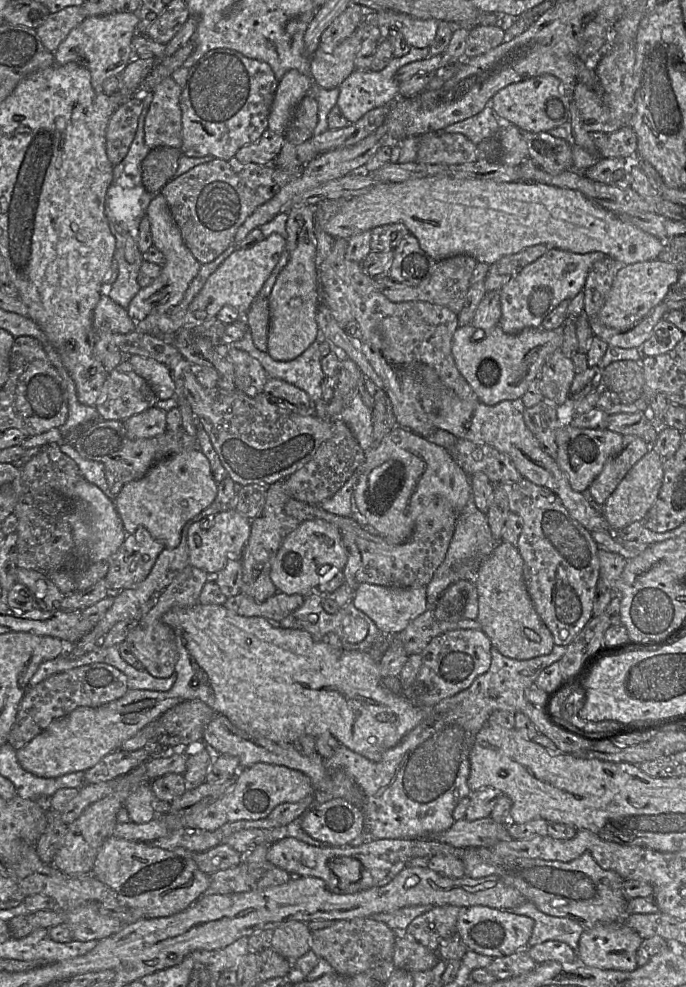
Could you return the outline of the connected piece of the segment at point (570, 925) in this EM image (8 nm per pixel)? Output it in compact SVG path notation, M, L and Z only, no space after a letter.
M528 900L509 911L533 919L534 926L528 947L548 940L556 940L568 944L578 956L579 938L585 928L577 921L567 917L548 915Z

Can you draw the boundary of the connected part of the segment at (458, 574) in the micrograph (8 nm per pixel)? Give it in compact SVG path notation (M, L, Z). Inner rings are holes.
M471 496L465 508L458 514L455 531L445 560L437 568L432 580L426 586L429 606L434 606L451 584L462 579L474 580L481 561L492 553L497 543L491 533L487 514L477 508Z

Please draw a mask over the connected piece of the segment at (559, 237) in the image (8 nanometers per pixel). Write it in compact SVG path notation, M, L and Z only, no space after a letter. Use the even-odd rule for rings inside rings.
M429 176L410 179L397 183L380 183L367 193L348 199L341 210L327 221L324 226L324 230L335 239L349 239L360 232L373 230L379 226L395 223L404 224L408 228L409 232L417 238L420 247L437 262L455 255L470 255L474 257L478 262L492 265L502 257L509 254L519 252L525 248L537 244L545 244L550 248L558 248L580 254L589 252L602 252L607 257L614 260L618 265L626 265L657 258L663 251L666 243L665 240L661 240L660 238L641 230L635 225L622 220L619 215L597 205L578 190L531 181L502 182L484 179L458 179L447 176Z

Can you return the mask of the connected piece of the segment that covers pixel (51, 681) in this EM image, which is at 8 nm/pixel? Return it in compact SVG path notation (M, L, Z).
M106 663L89 664L53 674L24 694L8 742L18 750L45 730L53 720L81 706L100 707L121 698L128 690L127 676Z

